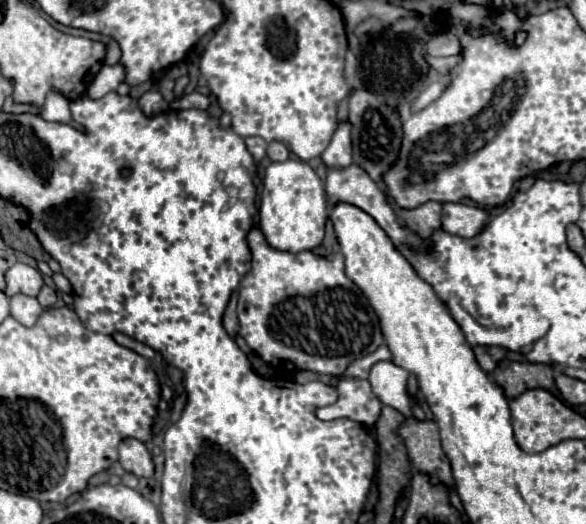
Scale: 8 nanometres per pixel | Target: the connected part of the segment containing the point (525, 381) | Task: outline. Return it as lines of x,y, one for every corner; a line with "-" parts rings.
507,363
501,367
501,373
497,373
497,383
505,387
505,397
515,399
525,389
547,389
553,395
557,395
553,385
553,369
549,365
537,365
537,363

